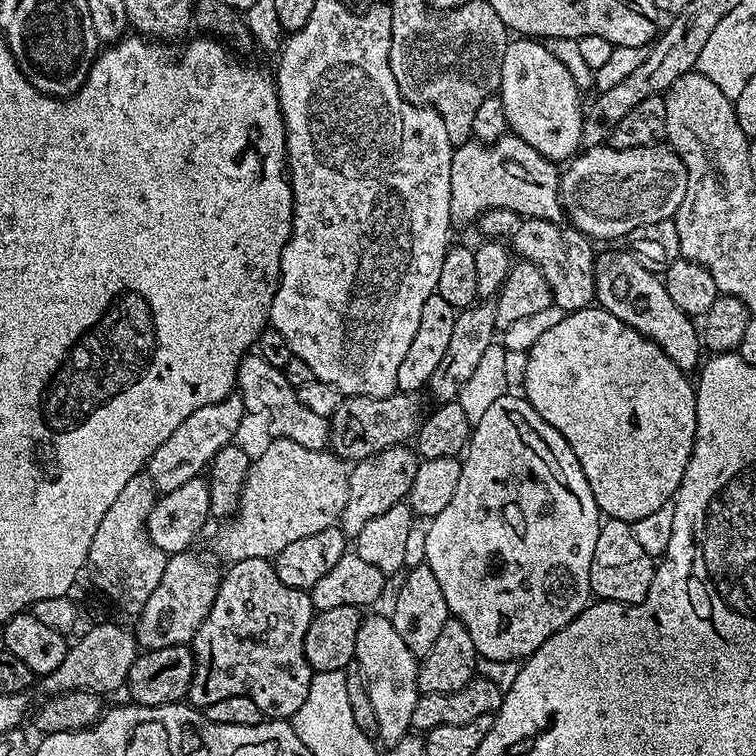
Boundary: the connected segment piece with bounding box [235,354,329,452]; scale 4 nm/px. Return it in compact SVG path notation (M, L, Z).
M249 354L240 360L236 371L235 391L242 398L245 413L258 423L264 424L269 437L278 440L298 442L298 446L306 446L306 450L323 452L328 448L329 417L314 414L314 410L306 410L298 398L296 389L286 382L286 374L279 368L270 366L266 358L259 354Z

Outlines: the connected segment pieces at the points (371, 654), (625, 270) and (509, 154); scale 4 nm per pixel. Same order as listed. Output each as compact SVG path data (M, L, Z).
M365 615L358 626L355 663L364 675L370 694L370 706L374 706L374 718L378 722L376 736L384 739L385 745L397 744L409 735L414 716L414 702L418 702L421 691L418 686L418 657L402 642L398 630L394 630L391 619L384 616Z
M628 250L601 251L595 262L595 292L599 307L654 341L680 369L691 372L701 365L700 352L703 353L704 348L695 321L671 301L663 279L645 267L635 253Z
M505 134L492 144L461 144L453 151L450 162L450 210L453 221L472 222L495 208L514 210L522 218L563 221L560 174L561 169L553 161L538 154L538 150L522 142L522 138L511 134Z

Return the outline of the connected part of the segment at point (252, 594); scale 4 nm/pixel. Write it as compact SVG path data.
M246 558L235 561L229 568L232 569L228 573L223 573L210 614L198 626L190 645L194 666L187 703L202 710L222 698L248 696L265 718L288 720L306 702L306 694L310 694L313 670L306 662L304 643L314 615L312 597L305 589L286 586L278 578L271 559Z

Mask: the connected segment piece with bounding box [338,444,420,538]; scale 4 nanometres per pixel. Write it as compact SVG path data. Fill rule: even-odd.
M395 444L378 454L370 454L370 458L355 461L348 473L346 506L338 521L338 527L344 531L345 537L356 537L370 518L378 518L378 514L390 510L390 506L401 503L414 482L414 474L418 474L419 465L417 453L403 444Z

